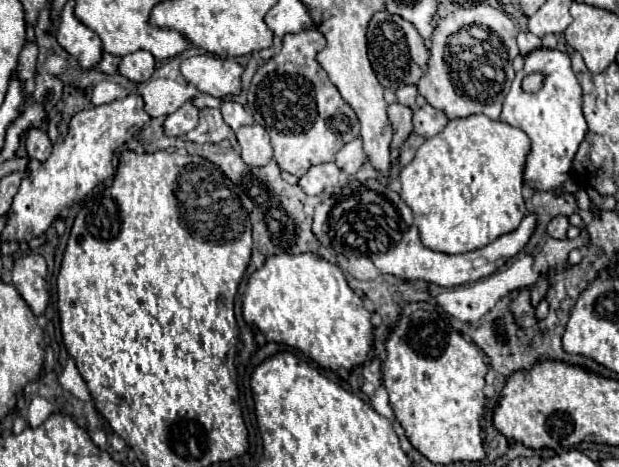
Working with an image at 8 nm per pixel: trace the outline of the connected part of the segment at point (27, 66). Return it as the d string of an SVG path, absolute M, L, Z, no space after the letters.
M26 42L26 46L20 52L20 64L18 64L18 76L22 80L28 80L34 76L36 70L36 60L38 60L38 46L34 42Z

